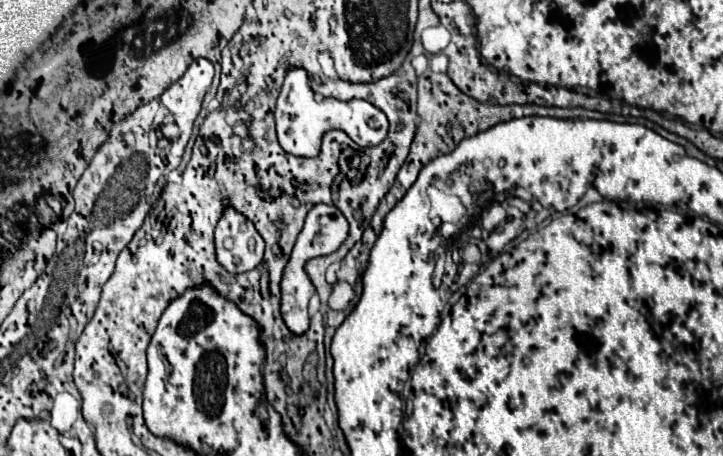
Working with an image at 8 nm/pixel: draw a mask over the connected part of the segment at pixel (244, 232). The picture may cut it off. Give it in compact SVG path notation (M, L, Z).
M228 207L214 231L216 259L228 273L244 273L254 269L264 255L264 241L254 225Z

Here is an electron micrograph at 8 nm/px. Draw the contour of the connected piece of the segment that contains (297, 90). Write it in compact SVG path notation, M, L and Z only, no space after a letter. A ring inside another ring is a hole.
M292 69L286 75L282 85L278 103L276 103L276 133L284 151L296 157L316 157L320 153L322 135L330 129L342 129L352 137L352 141L360 147L378 145L388 133L388 119L380 109L372 103L356 99L352 101L336 101L336 99L316 99L310 81L306 79L304 69Z

